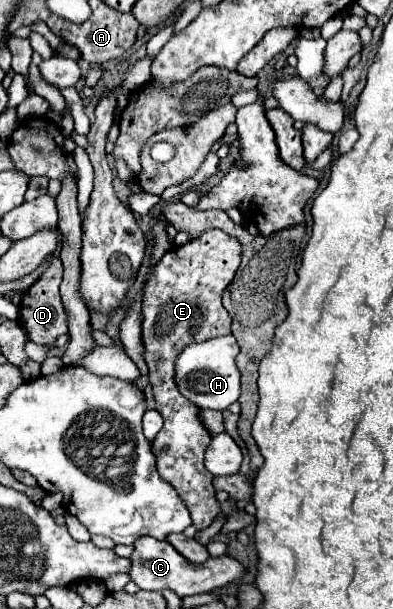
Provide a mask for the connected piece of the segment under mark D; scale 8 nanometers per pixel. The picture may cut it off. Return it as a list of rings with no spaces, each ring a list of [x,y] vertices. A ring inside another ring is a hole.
[[[58,257],[52,259],[52,265],[48,267],[48,271],[44,273],[44,277],[40,281],[36,281],[24,295],[22,305],[20,305],[20,315],[22,315],[22,327],[28,333],[28,339],[38,343],[38,345],[52,345],[56,341],[56,337],[68,333],[68,317],[62,305],[62,297],[60,297],[60,281],[62,281],[62,263]]]

